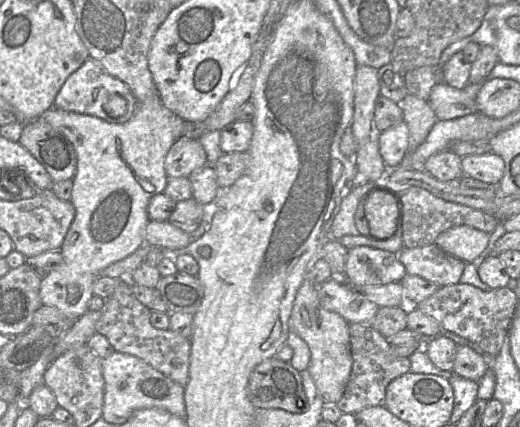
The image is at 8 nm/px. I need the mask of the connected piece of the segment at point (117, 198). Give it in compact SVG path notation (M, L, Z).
M157 89L155 95L137 104L134 115L125 123L110 123L95 116L57 108L47 110L39 119L62 133L72 143L77 156L70 199L75 216L60 248L61 263L41 280L40 299L42 305L55 307L71 320L77 320L88 311L98 273L146 243L147 207L153 196L164 192L168 182L165 157L175 141L183 136L185 121L162 104Z

